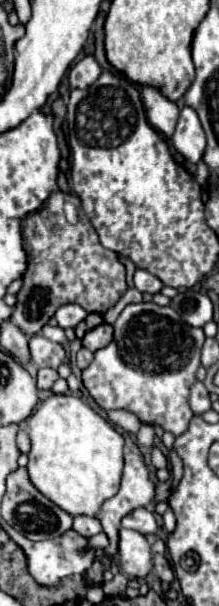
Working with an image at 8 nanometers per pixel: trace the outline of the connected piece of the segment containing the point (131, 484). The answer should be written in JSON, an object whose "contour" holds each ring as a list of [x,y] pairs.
{"contour":[[[127,453],[119,493],[103,503],[99,517],[103,531],[109,537],[109,549],[107,549],[109,555],[113,557],[117,555],[121,519],[129,515],[129,511],[135,511],[137,507],[151,505],[153,497],[155,497],[155,481],[151,477],[149,467],[143,461],[143,455]]]}

